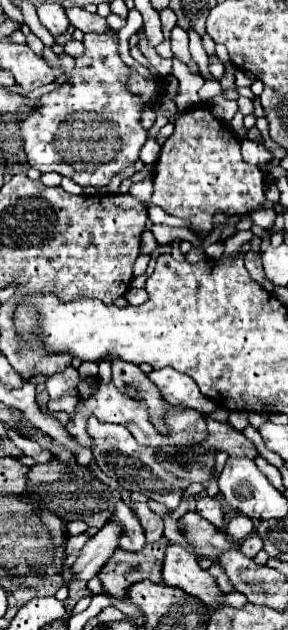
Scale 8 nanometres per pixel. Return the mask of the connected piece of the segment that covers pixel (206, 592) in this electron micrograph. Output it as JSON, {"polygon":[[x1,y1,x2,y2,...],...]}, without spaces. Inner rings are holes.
{"polygon":[[177,543,167,547,163,581,165,585,179,587,185,593,201,599,207,607,215,607,223,603,223,593,217,587,215,579,205,569,201,569,195,557]]}

